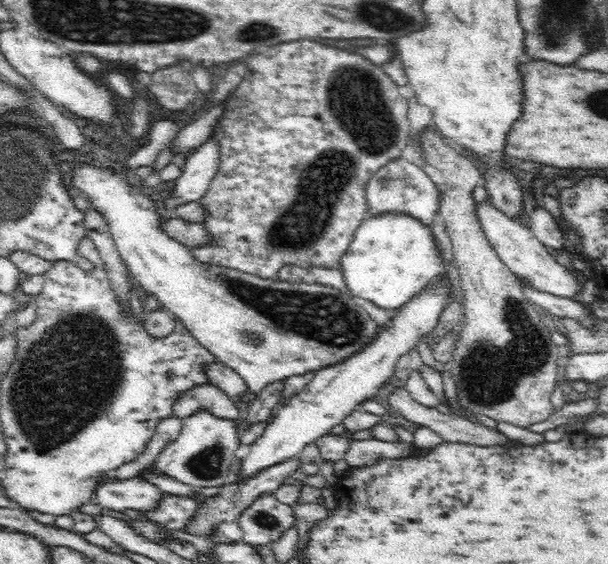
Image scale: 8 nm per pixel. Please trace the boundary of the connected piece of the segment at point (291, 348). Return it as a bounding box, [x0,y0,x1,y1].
[72,165,380,395]

